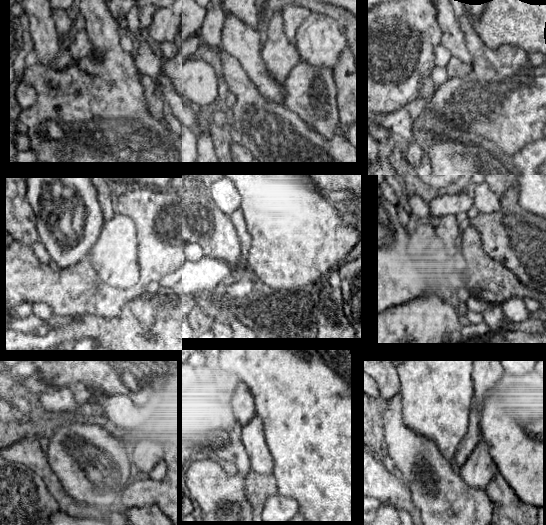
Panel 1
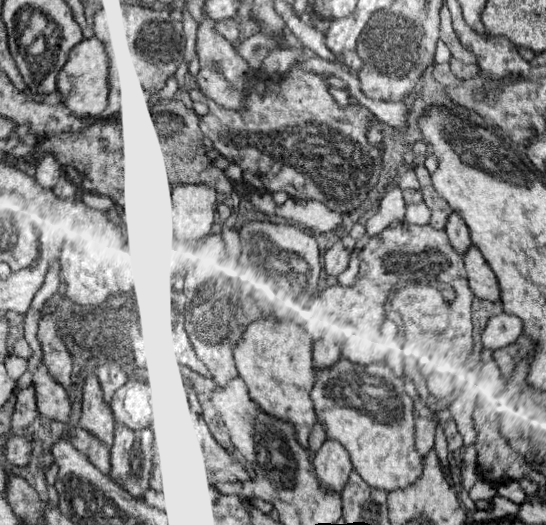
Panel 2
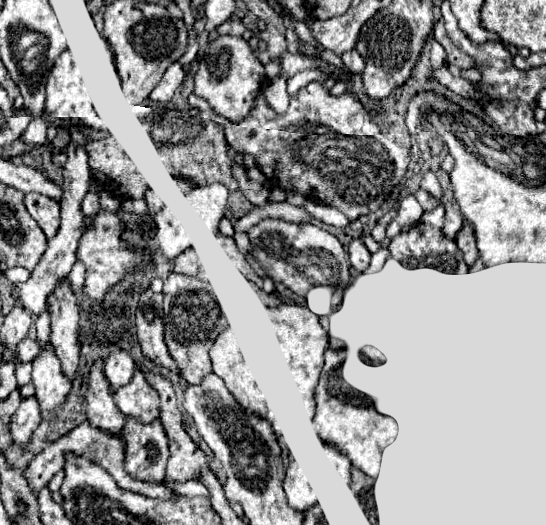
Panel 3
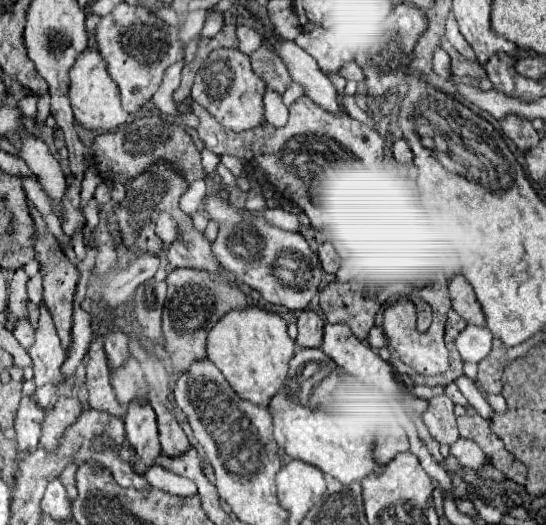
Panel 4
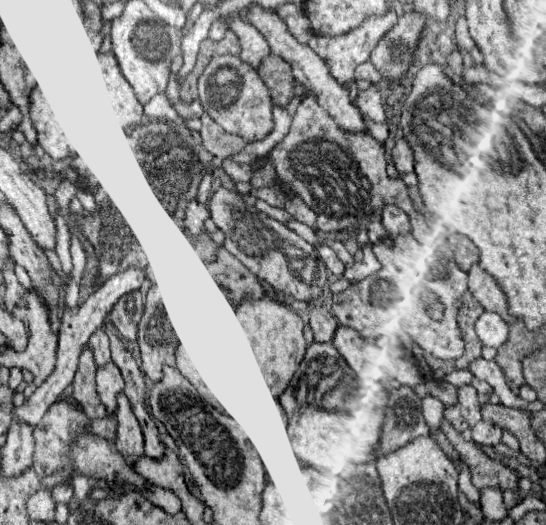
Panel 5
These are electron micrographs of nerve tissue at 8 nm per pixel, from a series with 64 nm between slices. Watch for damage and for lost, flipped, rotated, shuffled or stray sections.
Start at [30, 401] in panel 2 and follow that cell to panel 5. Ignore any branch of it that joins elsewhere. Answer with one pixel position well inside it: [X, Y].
[17, 456]

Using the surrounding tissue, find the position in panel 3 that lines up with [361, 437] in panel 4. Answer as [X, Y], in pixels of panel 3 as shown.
[392, 430]

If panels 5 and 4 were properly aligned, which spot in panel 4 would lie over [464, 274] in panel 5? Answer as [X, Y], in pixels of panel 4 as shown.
[449, 287]

